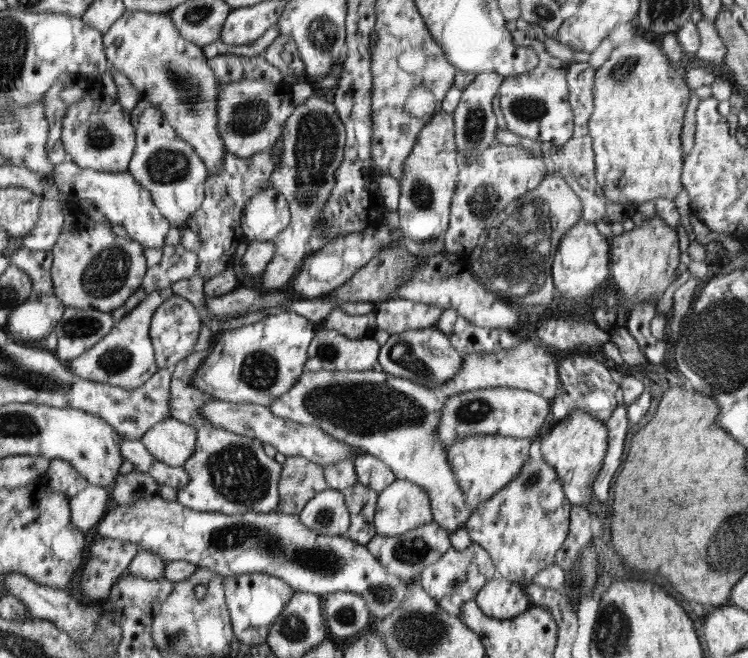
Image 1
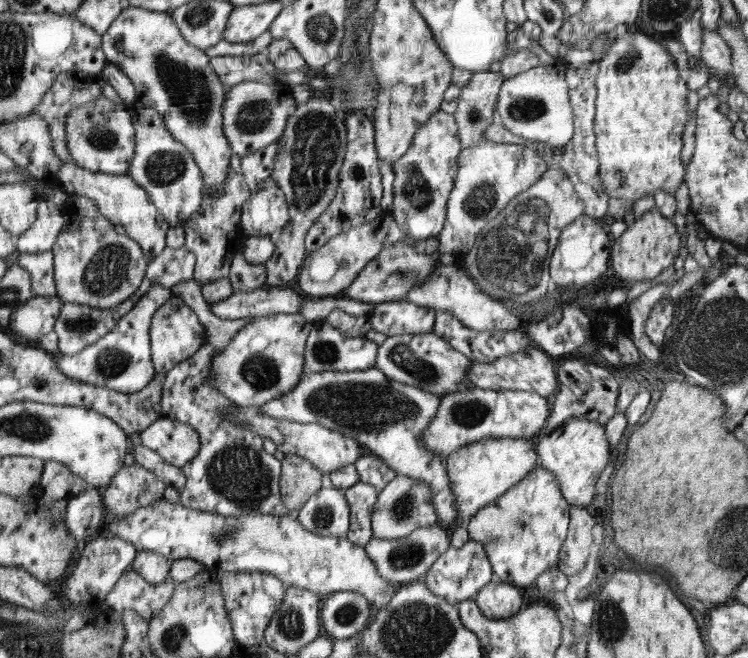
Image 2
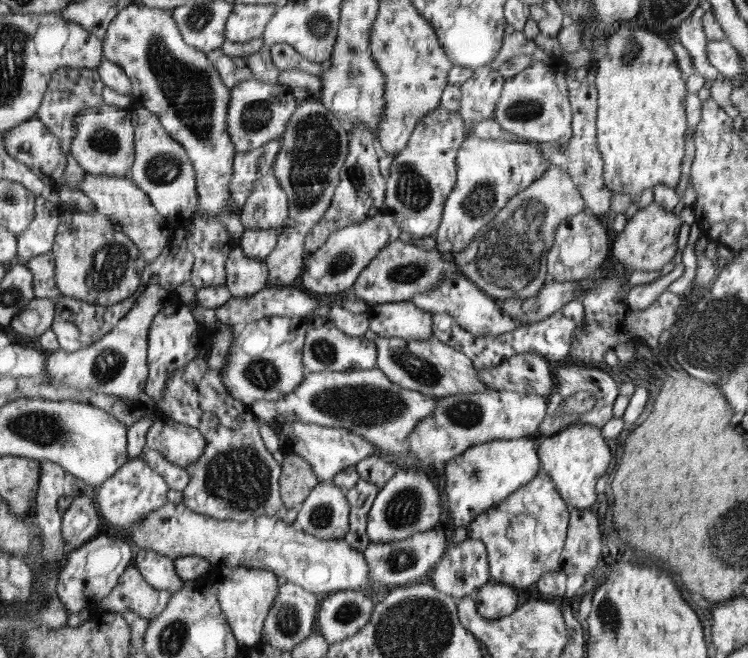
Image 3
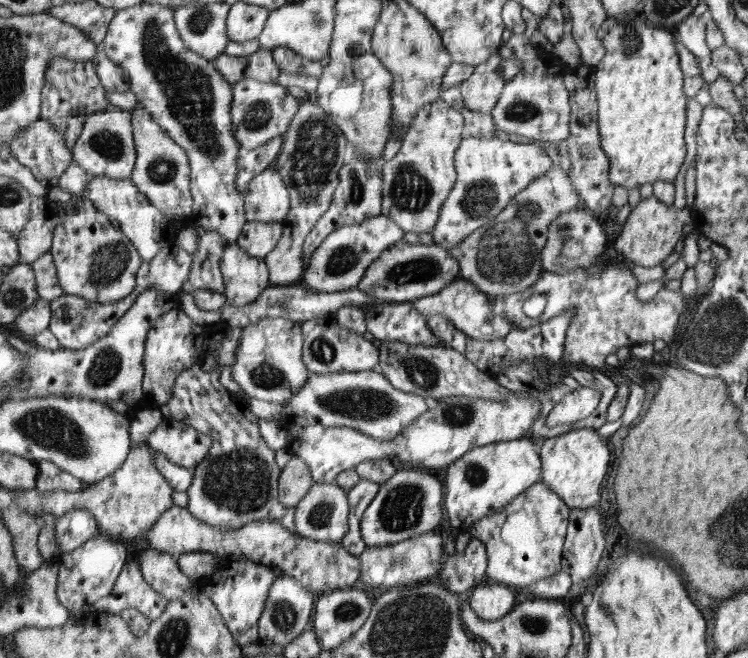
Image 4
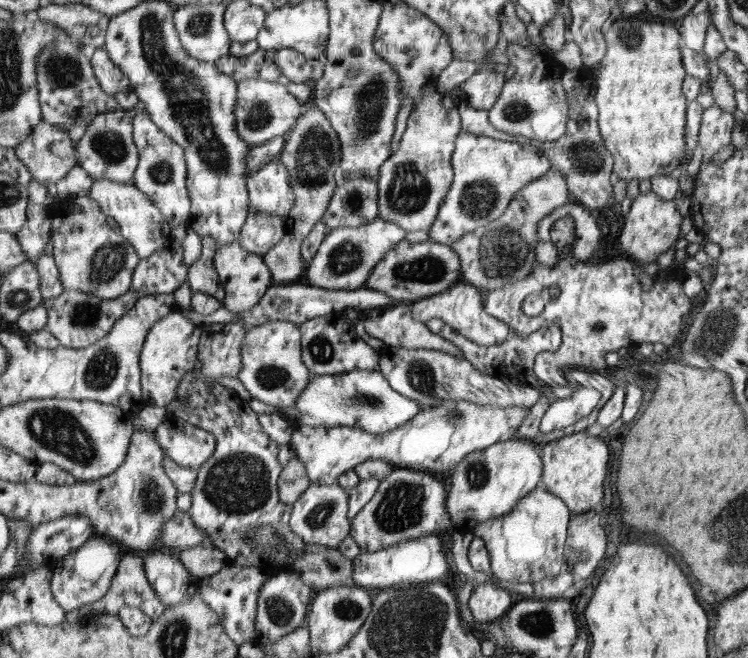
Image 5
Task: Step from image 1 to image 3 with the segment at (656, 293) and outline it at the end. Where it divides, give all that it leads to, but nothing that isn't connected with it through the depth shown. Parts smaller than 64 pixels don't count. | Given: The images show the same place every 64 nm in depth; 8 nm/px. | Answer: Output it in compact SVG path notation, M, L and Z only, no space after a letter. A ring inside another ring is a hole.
M652 201L647 207L638 208L637 212L626 223L624 230L617 234L614 243L611 244L612 256L626 270L627 276L630 276L634 270L636 272L656 272L656 270L661 270L678 252L678 234L681 226L683 224L691 225L694 222L695 218L691 207L685 207L679 215L676 215L674 212L666 212L660 204Z

